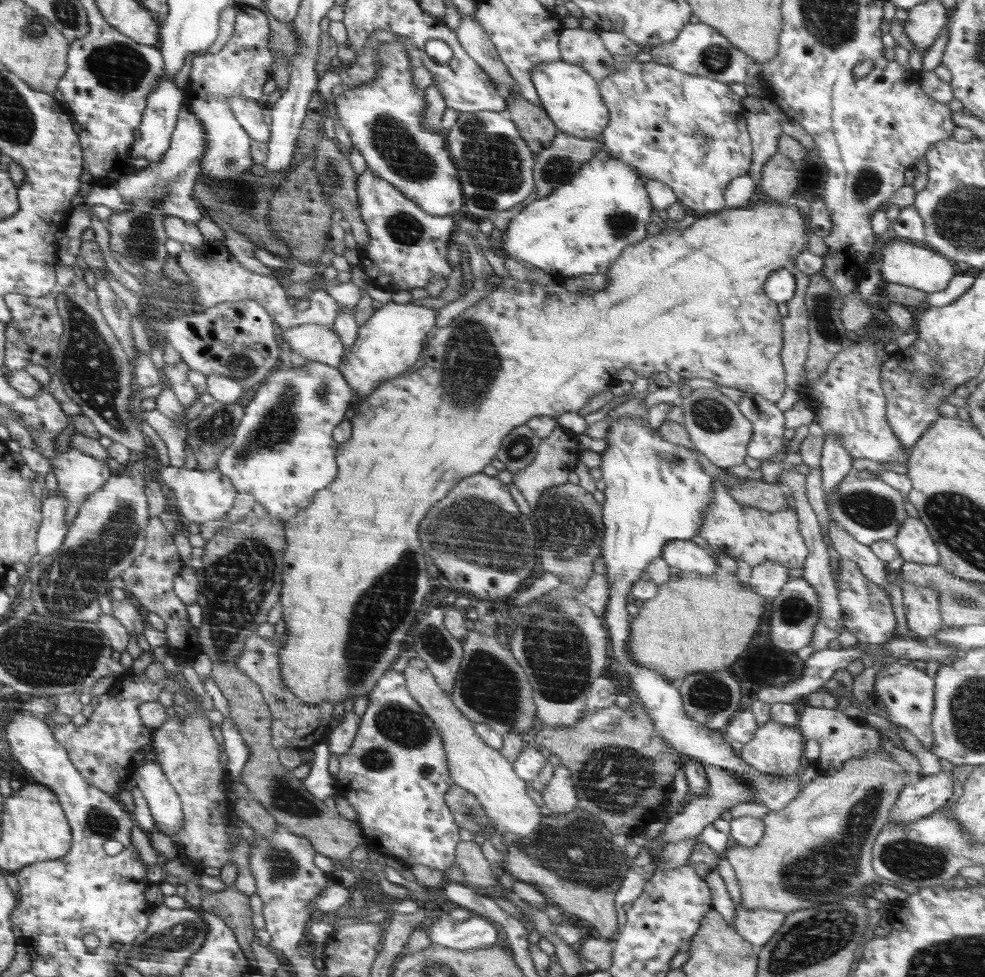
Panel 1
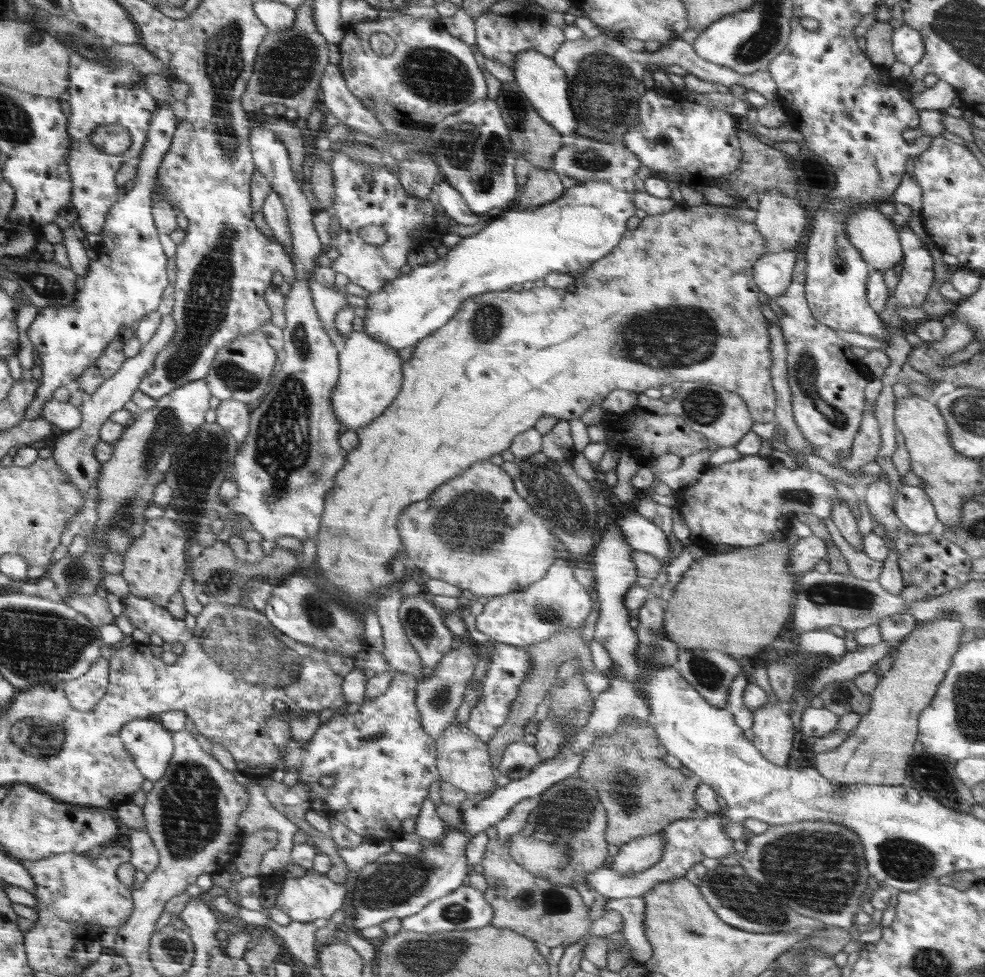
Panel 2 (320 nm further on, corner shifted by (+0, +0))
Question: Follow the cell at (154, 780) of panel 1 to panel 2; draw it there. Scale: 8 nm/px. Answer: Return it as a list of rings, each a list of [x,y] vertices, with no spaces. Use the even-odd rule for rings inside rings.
[[[155,718],[127,722],[122,730],[124,746],[145,779],[155,783],[167,770],[172,758],[170,730]]]

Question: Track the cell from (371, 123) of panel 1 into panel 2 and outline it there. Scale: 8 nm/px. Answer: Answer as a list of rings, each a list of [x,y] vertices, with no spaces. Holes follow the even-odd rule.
[[[439,178],[440,181],[433,186],[432,192],[438,195],[438,202],[442,205],[444,214],[464,226],[478,224],[478,215],[473,213],[470,206],[466,206],[467,201],[460,191],[445,179]]]

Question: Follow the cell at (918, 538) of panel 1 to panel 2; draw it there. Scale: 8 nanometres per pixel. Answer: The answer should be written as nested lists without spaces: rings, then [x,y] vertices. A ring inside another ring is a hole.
[[[901,486],[893,497],[894,512],[912,532],[930,532],[939,523],[931,498],[924,489],[916,486]]]

